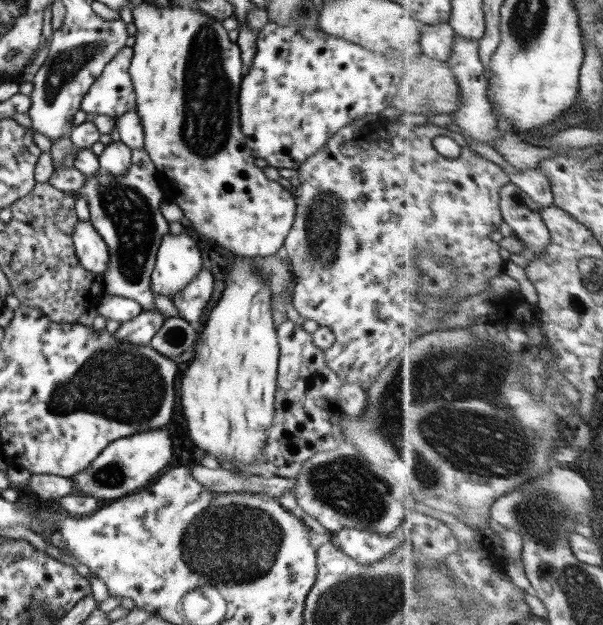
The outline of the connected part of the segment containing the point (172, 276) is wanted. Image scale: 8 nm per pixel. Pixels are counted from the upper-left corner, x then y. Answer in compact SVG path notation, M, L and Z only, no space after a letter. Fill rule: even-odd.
M186 231L181 235L168 232L163 236L151 276L154 295L163 294L172 299L202 271L196 239Z

